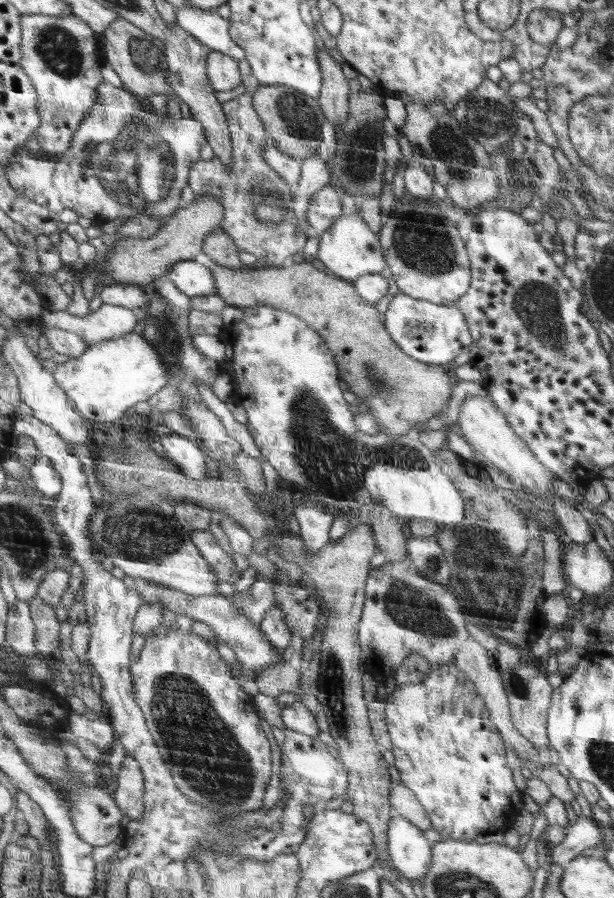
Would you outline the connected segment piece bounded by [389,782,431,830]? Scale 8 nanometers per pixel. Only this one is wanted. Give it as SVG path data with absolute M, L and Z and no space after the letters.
M391 783L389 786L389 803L398 811L400 817L409 819L422 830L431 828L431 822L425 808L418 802L415 794L403 783Z

